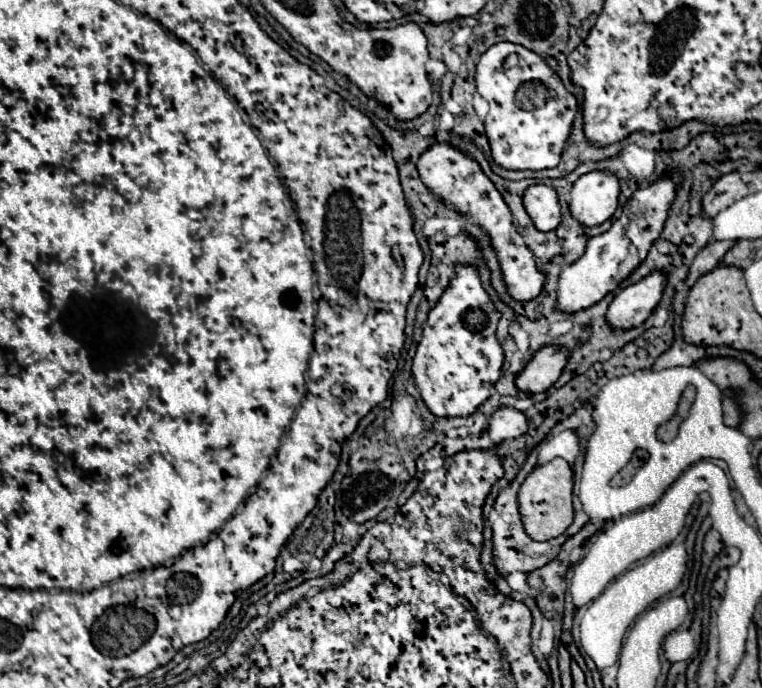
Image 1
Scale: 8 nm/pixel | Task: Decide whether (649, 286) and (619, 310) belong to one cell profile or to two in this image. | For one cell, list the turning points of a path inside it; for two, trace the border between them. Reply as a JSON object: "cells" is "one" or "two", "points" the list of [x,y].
{"cells":"one","points":[[639,300]]}

